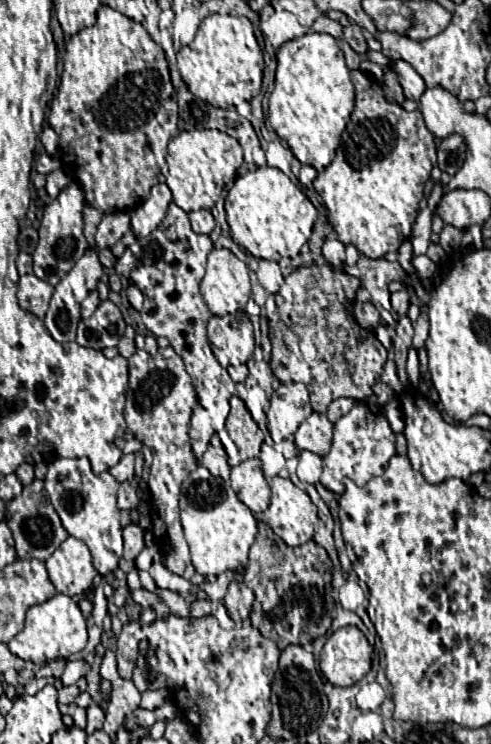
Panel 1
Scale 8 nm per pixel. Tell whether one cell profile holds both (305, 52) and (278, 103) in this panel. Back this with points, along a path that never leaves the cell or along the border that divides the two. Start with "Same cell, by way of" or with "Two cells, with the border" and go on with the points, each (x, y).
Same cell, by way of (301, 66), (306, 80), (291, 99)

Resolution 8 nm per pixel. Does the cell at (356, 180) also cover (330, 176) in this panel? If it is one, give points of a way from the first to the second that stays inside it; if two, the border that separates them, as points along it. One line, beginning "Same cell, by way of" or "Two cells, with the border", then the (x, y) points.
Same cell, by way of (343, 180)

